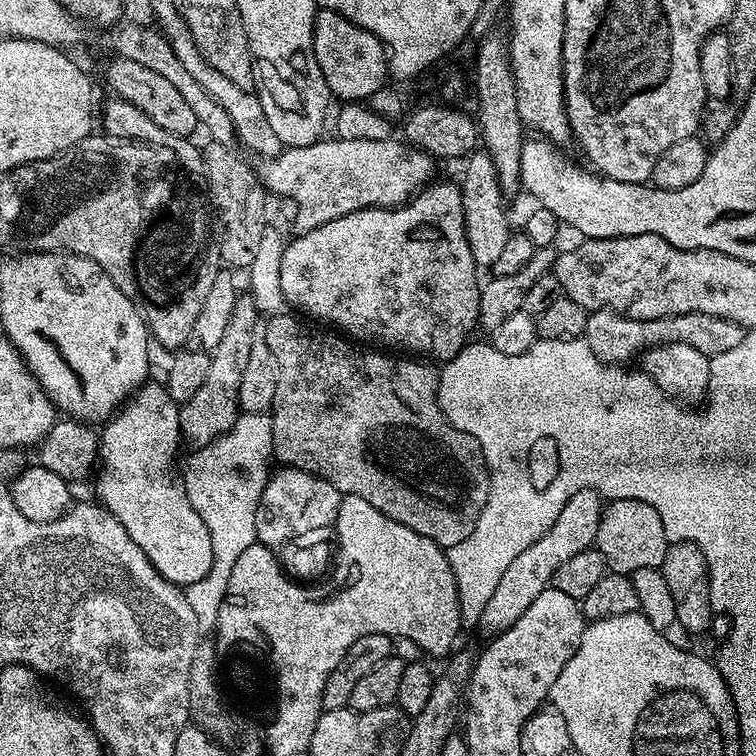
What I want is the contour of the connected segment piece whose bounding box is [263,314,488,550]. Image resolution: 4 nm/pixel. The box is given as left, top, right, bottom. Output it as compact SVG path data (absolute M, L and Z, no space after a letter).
M269 315L267 317L268 324L263 325L264 341L274 358L276 377L278 378L278 390L274 394L274 402L270 409L272 451L275 459L281 465L300 468L303 472L309 472L326 482L330 482L344 496L357 496L365 502L370 502L370 506L374 506L374 510L380 510L382 514L386 514L386 518L394 518L394 522L402 522L402 526L410 526L410 530L414 530L414 534L422 534L426 538L430 538L445 550L453 548L458 542L462 542L462 538L466 538L470 534L470 530L474 530L482 506L488 497L488 467L476 439L455 428L442 414L438 402L440 381L437 369L431 363L421 362L416 358L395 360L392 357L395 355L385 354L380 350L365 350L363 347L349 342L340 334L327 336L324 332L315 332L311 328L311 326L313 327L311 323L308 323L309 325L303 324L299 320L299 318L301 319L299 315L296 315L297 317L288 315Z

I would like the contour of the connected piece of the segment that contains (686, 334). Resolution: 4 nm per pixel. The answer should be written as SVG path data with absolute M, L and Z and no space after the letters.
M605 310L588 314L583 339L587 340L590 350L594 350L599 360L613 366L624 366L627 365L627 360L634 359L636 355L637 359L656 344L684 342L686 346L694 346L694 350L700 350L711 358L738 346L744 334L745 329L739 324L714 318L710 314L678 314L657 320L631 320Z

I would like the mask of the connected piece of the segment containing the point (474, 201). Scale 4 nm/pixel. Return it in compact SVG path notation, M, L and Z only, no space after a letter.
M477 150L467 157L464 168L462 191L464 193L464 229L466 242L470 242L470 254L481 269L491 269L492 263L502 255L510 231L508 216L504 213L506 197L500 191L500 183L494 170L492 157L483 150Z

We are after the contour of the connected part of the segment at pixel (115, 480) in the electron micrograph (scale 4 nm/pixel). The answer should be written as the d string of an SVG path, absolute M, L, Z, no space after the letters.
M145 383L139 392L135 393L103 425L104 429L98 432L98 471L96 476L96 492L99 503L107 508L138 546L146 558L171 584L187 586L198 582L210 572L214 562L214 548L210 542L210 532L206 524L188 501L183 487L172 477L172 463L176 460L176 447L182 444L182 435L179 426L179 412L181 405L168 393L163 383Z

